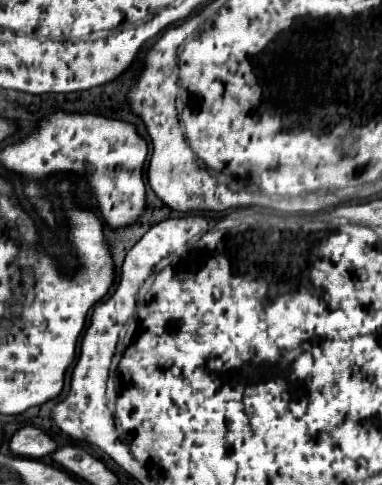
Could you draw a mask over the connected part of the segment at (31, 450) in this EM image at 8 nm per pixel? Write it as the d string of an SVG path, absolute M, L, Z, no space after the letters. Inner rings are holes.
M24 426L10 438L10 450L26 458L44 458L58 450L58 444L36 426Z

